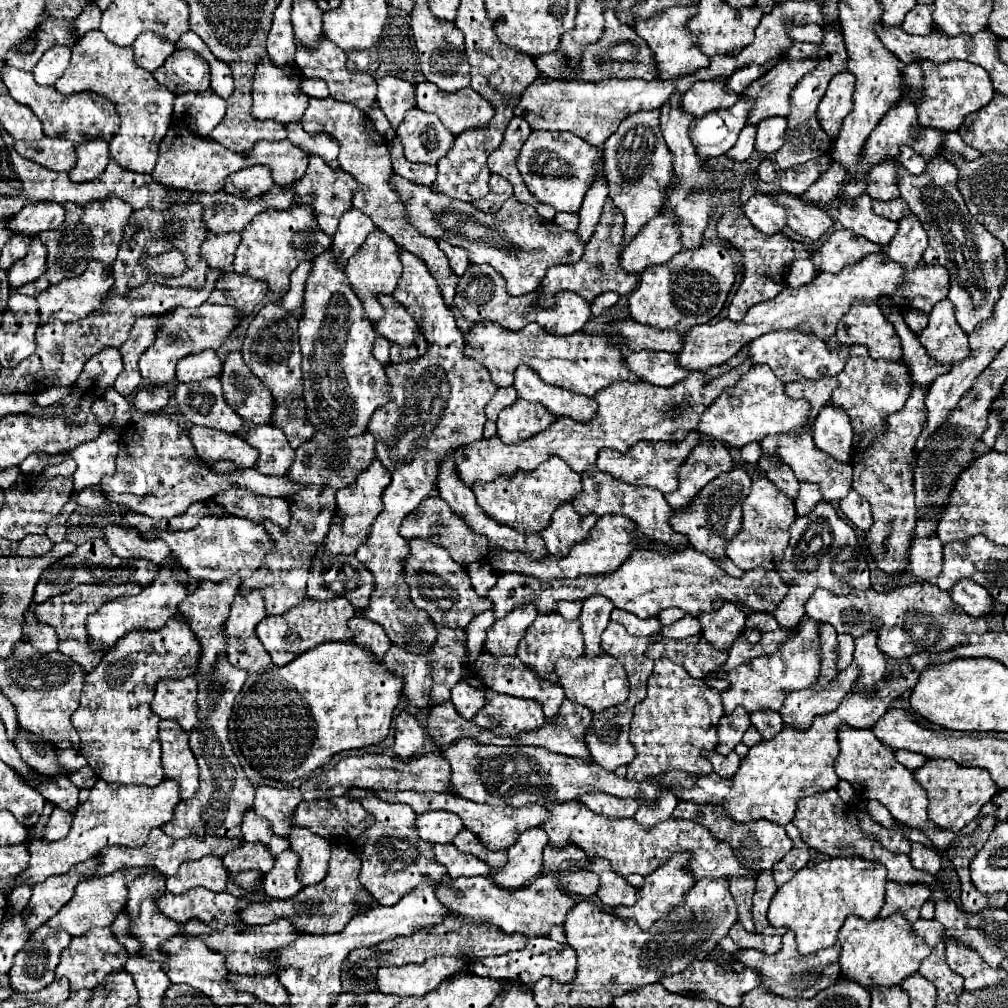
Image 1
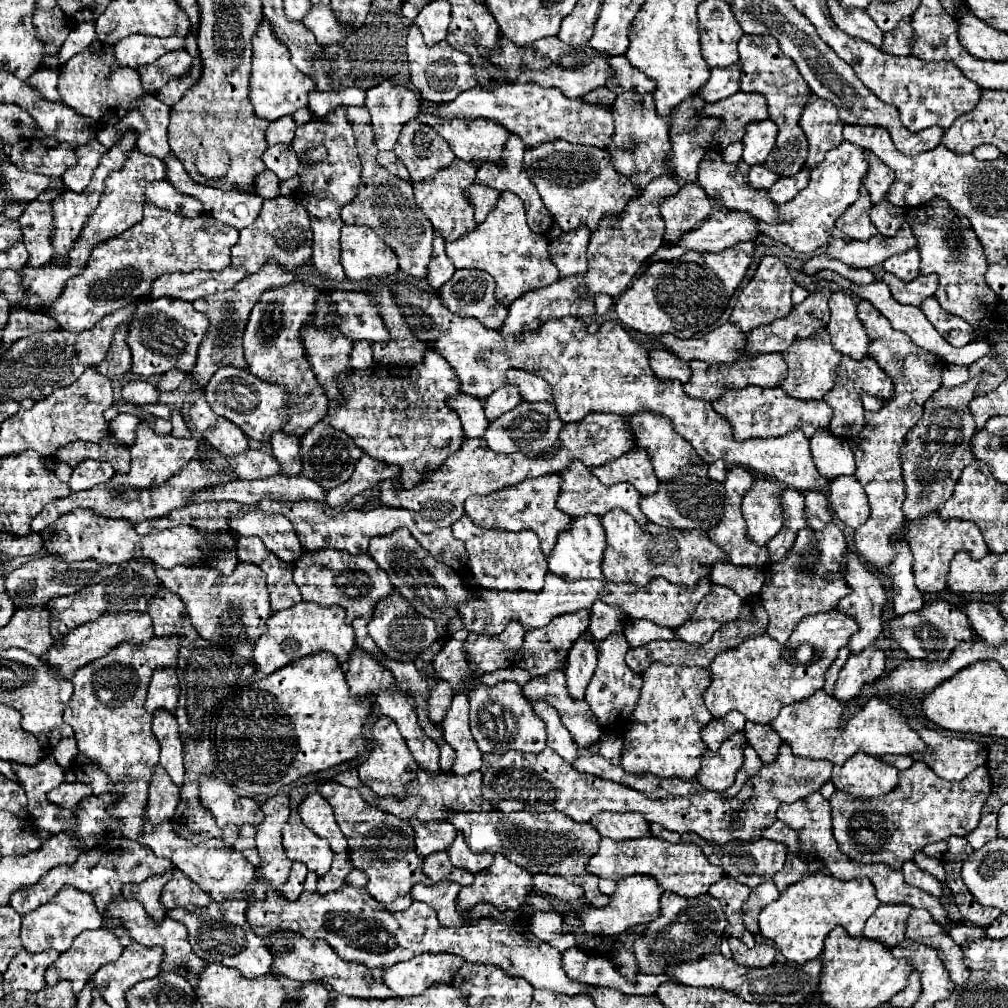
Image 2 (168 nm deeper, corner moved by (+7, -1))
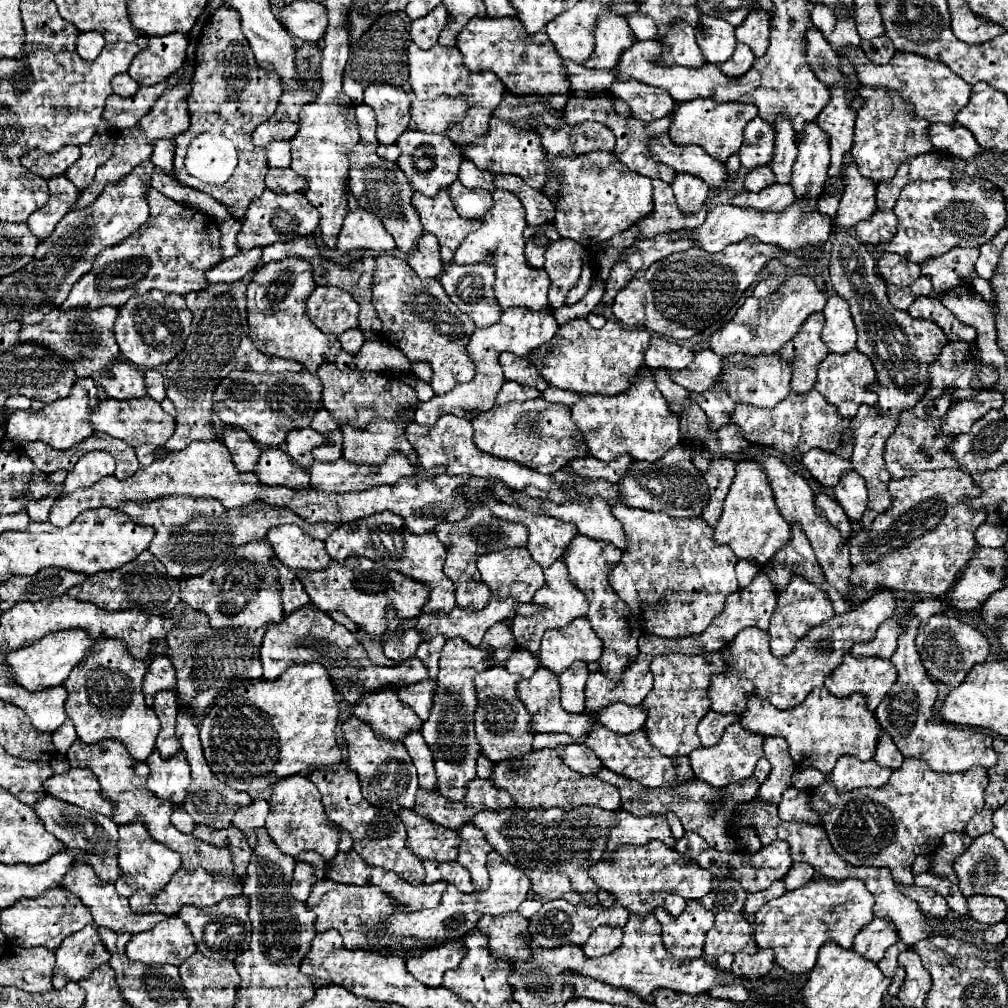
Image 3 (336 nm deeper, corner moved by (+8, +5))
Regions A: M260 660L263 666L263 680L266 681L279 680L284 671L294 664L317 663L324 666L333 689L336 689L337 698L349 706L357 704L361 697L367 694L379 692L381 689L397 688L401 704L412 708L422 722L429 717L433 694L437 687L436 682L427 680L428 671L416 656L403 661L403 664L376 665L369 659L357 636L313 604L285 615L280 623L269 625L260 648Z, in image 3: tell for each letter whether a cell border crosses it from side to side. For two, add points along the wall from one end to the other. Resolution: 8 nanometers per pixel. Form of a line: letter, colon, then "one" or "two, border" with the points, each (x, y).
A: two, border (426, 680), (403, 684), (397, 688)

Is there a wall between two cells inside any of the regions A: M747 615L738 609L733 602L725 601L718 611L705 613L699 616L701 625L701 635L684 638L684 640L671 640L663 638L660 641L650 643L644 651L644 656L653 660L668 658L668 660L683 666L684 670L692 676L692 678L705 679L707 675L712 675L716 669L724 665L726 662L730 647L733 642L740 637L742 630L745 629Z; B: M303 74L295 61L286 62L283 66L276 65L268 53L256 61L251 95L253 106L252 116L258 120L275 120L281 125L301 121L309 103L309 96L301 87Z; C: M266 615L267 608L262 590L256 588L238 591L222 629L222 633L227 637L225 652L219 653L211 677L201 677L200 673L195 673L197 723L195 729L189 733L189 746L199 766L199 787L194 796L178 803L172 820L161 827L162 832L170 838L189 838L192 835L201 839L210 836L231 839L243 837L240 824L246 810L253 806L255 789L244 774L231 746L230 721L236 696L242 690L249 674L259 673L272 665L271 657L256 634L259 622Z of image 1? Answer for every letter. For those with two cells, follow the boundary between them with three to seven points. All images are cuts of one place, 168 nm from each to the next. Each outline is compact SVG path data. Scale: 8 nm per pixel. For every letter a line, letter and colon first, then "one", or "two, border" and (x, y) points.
A: two, border (700, 635), (718, 649), (729, 647)
B: one
C: two, border (224, 652), (226, 658), (233, 665), (249, 673)

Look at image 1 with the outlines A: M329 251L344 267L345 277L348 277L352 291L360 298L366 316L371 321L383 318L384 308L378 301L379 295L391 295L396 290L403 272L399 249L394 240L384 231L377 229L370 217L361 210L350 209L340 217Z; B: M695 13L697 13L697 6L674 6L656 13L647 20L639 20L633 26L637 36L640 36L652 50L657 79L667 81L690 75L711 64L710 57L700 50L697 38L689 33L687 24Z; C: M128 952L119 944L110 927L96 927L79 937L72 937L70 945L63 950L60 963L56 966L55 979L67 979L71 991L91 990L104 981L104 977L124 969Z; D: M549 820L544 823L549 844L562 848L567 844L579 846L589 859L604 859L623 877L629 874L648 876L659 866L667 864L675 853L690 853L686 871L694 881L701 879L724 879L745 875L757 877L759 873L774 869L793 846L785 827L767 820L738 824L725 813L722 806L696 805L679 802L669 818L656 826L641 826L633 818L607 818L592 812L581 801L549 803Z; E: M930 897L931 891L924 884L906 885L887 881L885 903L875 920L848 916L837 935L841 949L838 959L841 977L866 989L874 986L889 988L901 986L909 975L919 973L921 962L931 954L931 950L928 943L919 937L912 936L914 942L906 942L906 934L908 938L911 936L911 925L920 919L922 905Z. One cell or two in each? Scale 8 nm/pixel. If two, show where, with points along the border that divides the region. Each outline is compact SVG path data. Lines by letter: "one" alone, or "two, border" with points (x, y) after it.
A: two, border (376, 229), (365, 238), (345, 262), (344, 266)
B: one
C: one
D: two, border (673, 817), (700, 823), (714, 837), (730, 846), (742, 866), (759, 872)
E: two, border (878, 917), (883, 918), (898, 912), (903, 915), (910, 925)

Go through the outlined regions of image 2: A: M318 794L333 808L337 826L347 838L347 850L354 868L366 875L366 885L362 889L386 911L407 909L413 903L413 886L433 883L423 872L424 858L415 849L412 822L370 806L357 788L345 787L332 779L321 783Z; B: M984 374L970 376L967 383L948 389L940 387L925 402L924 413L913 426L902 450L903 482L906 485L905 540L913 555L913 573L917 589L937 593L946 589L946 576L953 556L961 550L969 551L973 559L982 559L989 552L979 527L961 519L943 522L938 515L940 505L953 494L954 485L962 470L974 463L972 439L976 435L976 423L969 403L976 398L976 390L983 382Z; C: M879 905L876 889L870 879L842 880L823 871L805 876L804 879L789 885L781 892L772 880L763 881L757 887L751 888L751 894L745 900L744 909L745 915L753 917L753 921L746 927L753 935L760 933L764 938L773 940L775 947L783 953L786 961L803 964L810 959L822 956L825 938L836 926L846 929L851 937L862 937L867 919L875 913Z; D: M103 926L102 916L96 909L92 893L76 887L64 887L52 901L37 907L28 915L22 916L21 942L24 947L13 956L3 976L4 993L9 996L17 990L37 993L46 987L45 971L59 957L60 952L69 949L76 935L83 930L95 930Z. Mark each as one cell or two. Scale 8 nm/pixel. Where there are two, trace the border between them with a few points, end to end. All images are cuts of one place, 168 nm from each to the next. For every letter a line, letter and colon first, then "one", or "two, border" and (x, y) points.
A: one
B: two, border (937, 512), (934, 511), (915, 522), (907, 523)
C: two, border (780, 892), (774, 900), (758, 913), (756, 923), (760, 932)
D: two, border (24, 949), (34, 952), (53, 948), (59, 952)

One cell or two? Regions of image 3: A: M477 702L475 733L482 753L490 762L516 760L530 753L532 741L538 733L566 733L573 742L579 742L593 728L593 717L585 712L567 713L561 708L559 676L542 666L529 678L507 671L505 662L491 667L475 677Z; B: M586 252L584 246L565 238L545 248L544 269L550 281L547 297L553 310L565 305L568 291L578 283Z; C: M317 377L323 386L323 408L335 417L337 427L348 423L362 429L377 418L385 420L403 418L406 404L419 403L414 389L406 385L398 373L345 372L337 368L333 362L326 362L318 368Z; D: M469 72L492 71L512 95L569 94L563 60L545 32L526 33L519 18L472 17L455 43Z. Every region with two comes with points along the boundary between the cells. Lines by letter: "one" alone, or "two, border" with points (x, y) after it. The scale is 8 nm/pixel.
A: two, border (522, 679), (515, 685), (515, 694), (528, 713), (527, 730), (534, 734)
B: one
C: one
D: one

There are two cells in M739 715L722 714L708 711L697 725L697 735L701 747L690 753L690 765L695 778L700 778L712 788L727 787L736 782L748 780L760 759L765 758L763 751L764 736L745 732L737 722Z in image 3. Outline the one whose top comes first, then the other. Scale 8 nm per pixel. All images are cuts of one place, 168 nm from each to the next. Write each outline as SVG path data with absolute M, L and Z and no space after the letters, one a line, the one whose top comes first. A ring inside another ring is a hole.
M714 710L708 711L697 725L697 735L702 747L712 747L724 734L728 725L737 722L739 715L722 714Z
M734 722L728 725L720 742L712 747L697 747L690 753L690 765L695 778L700 778L705 784L712 788L727 787L736 782L748 780L756 768L760 759L765 758L763 751L764 736L757 736L754 733L745 732L740 723Z

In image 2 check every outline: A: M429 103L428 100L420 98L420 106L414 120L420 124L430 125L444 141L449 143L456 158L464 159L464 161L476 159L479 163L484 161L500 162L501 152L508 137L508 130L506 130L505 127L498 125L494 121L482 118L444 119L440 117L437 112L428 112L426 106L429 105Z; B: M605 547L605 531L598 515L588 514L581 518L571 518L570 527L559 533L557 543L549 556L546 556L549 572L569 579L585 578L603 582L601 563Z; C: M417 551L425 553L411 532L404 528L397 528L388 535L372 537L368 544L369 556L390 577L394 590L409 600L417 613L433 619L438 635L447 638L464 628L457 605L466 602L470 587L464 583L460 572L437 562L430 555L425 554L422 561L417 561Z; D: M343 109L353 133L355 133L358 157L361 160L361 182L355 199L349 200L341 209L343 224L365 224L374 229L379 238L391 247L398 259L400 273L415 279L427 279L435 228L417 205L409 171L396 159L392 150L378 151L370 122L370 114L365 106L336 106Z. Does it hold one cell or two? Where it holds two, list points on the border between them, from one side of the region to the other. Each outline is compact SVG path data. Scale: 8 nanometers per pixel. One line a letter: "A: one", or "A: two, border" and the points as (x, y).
A: one
B: one
C: one
D: two, border (378, 151), (375, 159), (382, 166), (391, 173), (411, 182)

